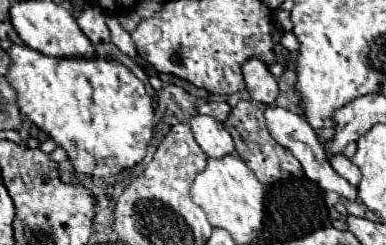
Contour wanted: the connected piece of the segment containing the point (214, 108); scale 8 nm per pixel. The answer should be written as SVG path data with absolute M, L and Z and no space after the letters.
M204 102L200 108L198 108L200 114L208 114L212 118L216 118L218 122L224 122L230 114L230 106L226 102Z

